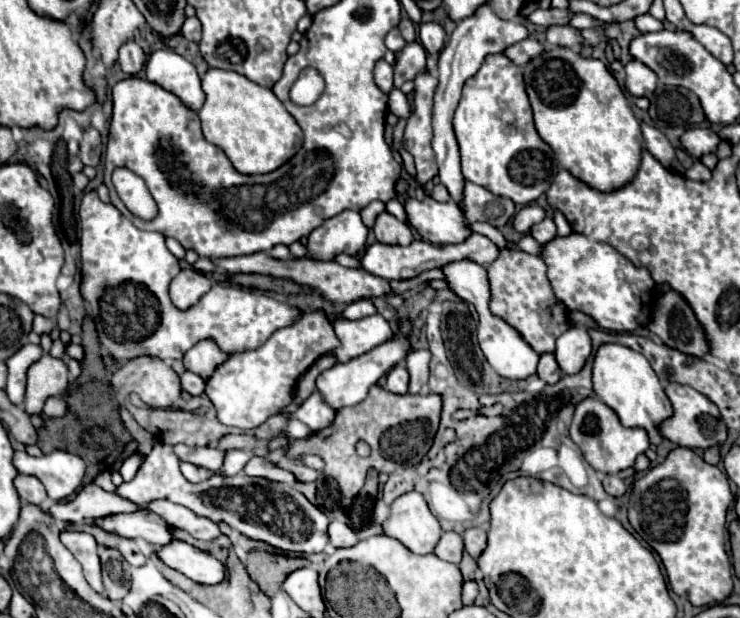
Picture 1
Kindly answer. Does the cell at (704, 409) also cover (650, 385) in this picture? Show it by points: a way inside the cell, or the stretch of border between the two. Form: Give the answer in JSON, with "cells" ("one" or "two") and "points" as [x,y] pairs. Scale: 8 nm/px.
{"cells":"two","points":[[663,439],[658,432],[658,426],[662,420],[666,420],[666,418],[673,414],[670,400],[668,400],[664,392],[665,385]]}

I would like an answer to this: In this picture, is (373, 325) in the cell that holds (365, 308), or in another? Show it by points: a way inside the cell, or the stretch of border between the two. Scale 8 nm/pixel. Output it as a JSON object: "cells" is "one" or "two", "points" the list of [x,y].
{"cells":"two","points":[[342,317],[344,317],[346,320],[361,320],[362,318],[366,318],[366,316],[373,316],[377,313]]}

